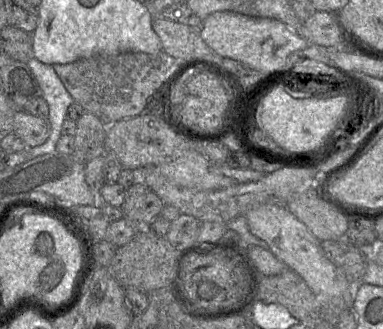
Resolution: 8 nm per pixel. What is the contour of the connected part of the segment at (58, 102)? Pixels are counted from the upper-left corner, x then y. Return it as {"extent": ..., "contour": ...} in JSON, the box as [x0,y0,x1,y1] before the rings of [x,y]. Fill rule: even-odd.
{"extent":[27,57,74,160],"contour":[[[34,57],[27,61],[27,65],[37,79],[42,93],[41,97],[48,104],[48,121],[50,125],[50,136],[47,141],[40,146],[29,148],[30,160],[56,151],[56,143],[62,135],[61,129],[66,119],[67,109],[74,100],[57,76],[52,65],[44,64]]]}

